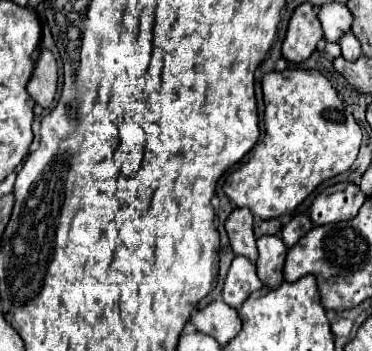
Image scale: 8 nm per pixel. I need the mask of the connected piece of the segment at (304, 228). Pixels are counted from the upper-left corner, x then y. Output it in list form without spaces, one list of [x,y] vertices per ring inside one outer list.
[[[299,213],[299,215],[293,215],[293,217],[283,225],[283,229],[281,229],[281,239],[285,241],[287,247],[291,247],[291,245],[295,245],[301,237],[305,237],[311,229],[313,229],[313,223],[311,223],[309,215]]]

